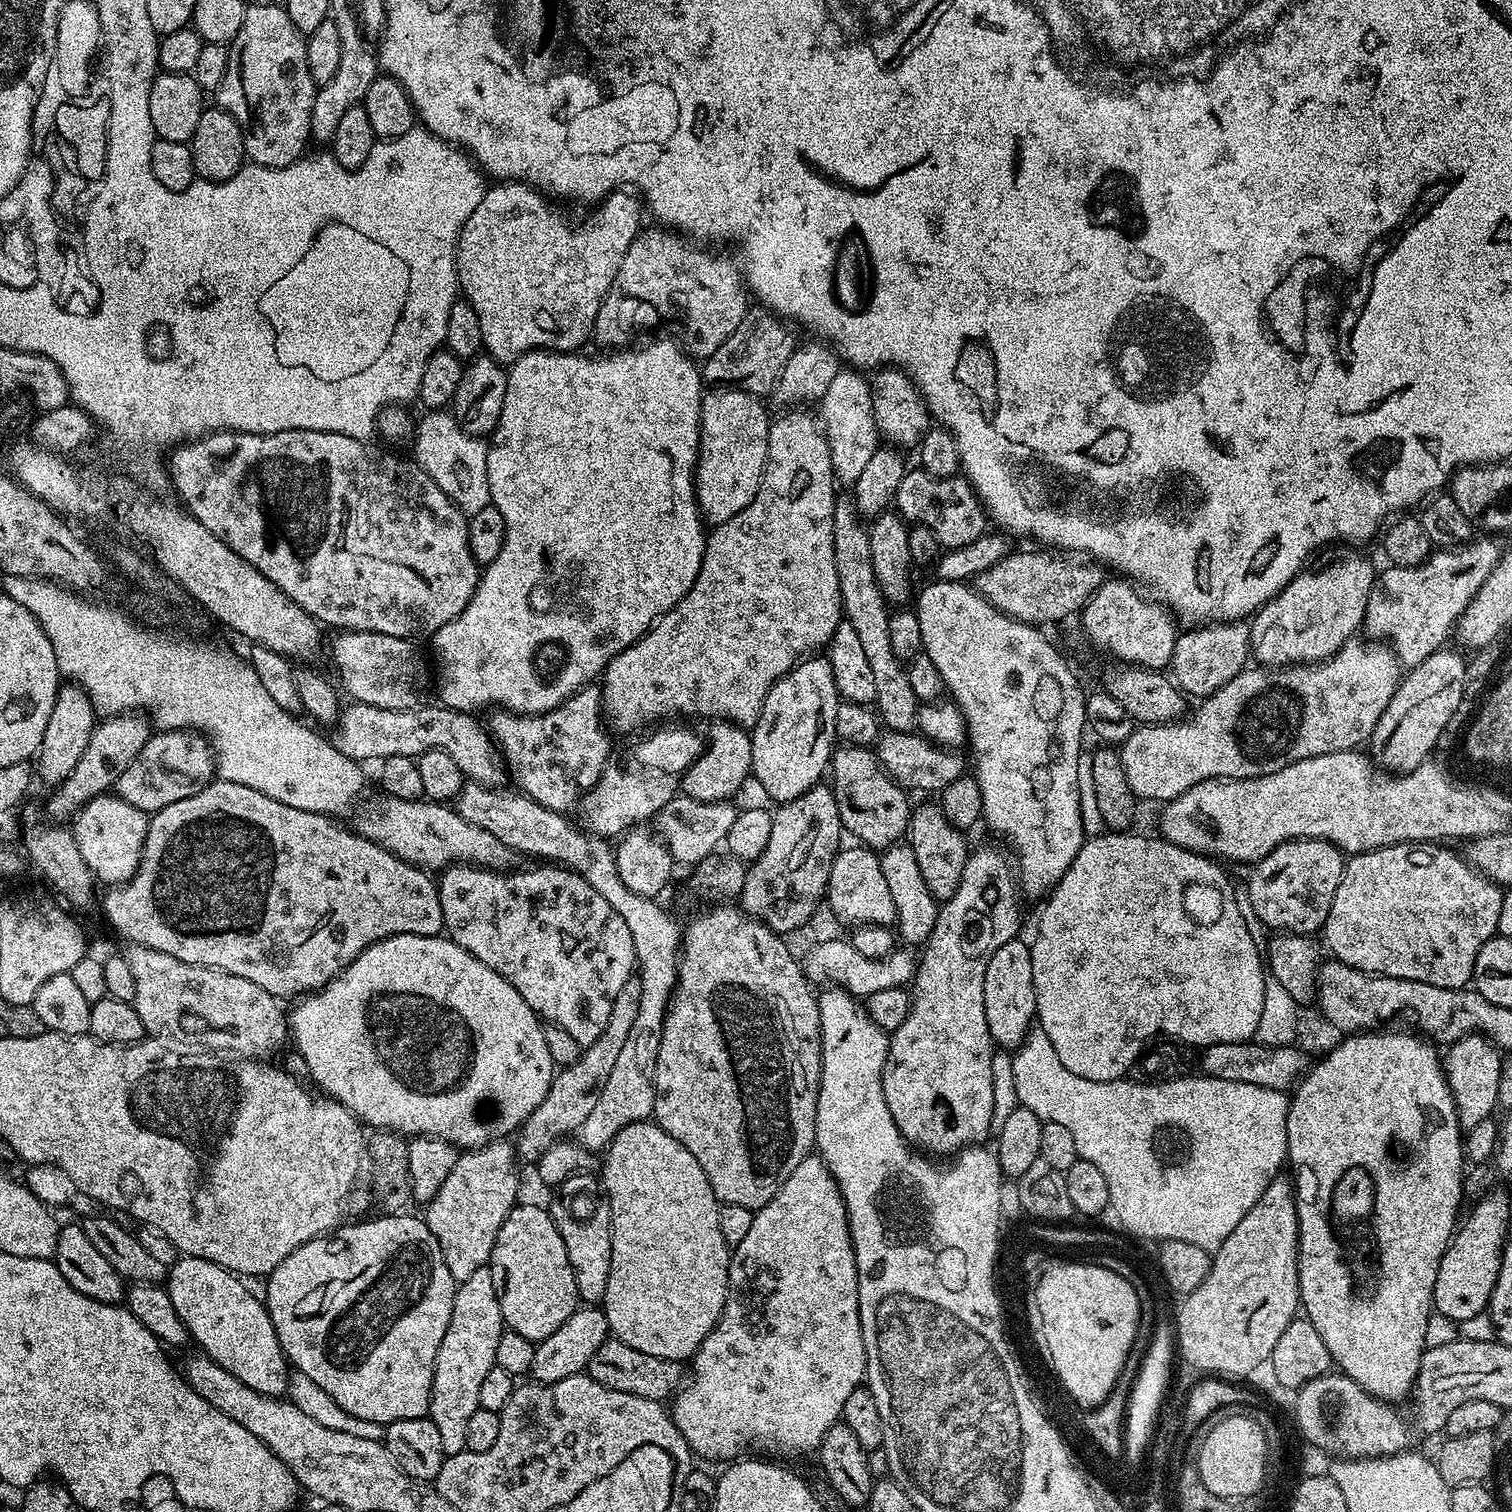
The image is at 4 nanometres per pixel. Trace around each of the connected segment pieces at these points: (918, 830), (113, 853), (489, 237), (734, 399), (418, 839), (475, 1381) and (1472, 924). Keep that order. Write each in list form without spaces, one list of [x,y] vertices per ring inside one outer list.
[[[939,803],[916,804],[912,809],[912,817],[908,823],[907,843],[914,850],[914,858],[918,858],[918,867],[922,878],[926,881],[926,890],[937,902],[954,898],[954,890],[958,890],[958,882],[962,882],[962,870],[966,870],[966,862],[970,855],[970,847],[964,841],[965,833],[946,818]]]
[[[115,794],[95,796],[76,813],[70,827],[78,842],[78,851],[101,885],[119,886],[138,870],[149,819],[149,813],[135,809]]]
[[[523,182],[493,185],[485,191],[474,214],[466,218],[456,243],[456,283],[463,299],[478,314],[483,351],[500,364],[511,366],[527,352],[551,349],[572,354],[583,349],[580,347],[593,335],[598,310],[614,282],[614,274],[618,274],[620,260],[641,231],[641,201],[631,191],[613,190],[581,224],[568,224],[558,209],[544,201],[545,193],[532,185]]]
[[[720,386],[717,389],[717,392],[705,391],[700,402],[700,455],[694,477],[696,504],[701,517],[712,526],[734,518],[734,514],[754,502],[766,466],[770,423],[770,415],[764,409],[765,401],[761,397],[752,396],[735,386]]]
[[[385,795],[384,800],[368,808],[368,816],[354,824],[355,831],[382,846],[388,852],[425,870],[443,870],[454,864],[470,864],[477,868],[508,870],[518,860],[518,854],[510,846],[498,842],[490,830],[474,826],[457,814],[455,807],[427,799],[399,800]]]
[[[491,1267],[474,1270],[470,1278],[457,1283],[450,1326],[446,1326],[446,1335],[442,1338],[442,1346],[438,1346],[438,1358],[434,1362],[427,1417],[438,1426],[438,1434],[442,1434],[445,1456],[456,1456],[466,1449],[466,1426],[470,1423],[470,1414],[481,1407],[478,1393],[486,1373],[496,1367],[498,1338],[502,1338],[505,1331]]]
[[[1409,842],[1406,844],[1391,844],[1390,846],[1386,846],[1385,848],[1375,848],[1374,850],[1370,850],[1369,852],[1358,852],[1355,853],[1345,863],[1344,873],[1342,874],[1342,882],[1338,886],[1338,890],[1334,894],[1334,902],[1330,906],[1330,914],[1326,918],[1326,922],[1324,923],[1322,929],[1322,937],[1324,936],[1323,943],[1326,945],[1328,943],[1328,948],[1333,957],[1335,959],[1340,960],[1343,964],[1349,964],[1350,966],[1354,966],[1358,970],[1362,970],[1363,972],[1373,972],[1376,976],[1393,976],[1394,978],[1410,978],[1411,980],[1417,980],[1418,982],[1430,982],[1434,986],[1438,986],[1439,988],[1464,988],[1465,985],[1469,983],[1472,979],[1472,971],[1474,970],[1474,962],[1478,958],[1478,950],[1482,950],[1482,946],[1488,941],[1491,936],[1497,935],[1499,926],[1500,926],[1500,915],[1502,914],[1502,902],[1504,901],[1504,892],[1502,891],[1501,885],[1496,884],[1493,880],[1488,879],[1488,877],[1482,875],[1482,873],[1476,871],[1475,868],[1472,867],[1471,863],[1467,859],[1464,860],[1459,856],[1456,852],[1451,852],[1448,848],[1443,848],[1445,845],[1440,842]]]

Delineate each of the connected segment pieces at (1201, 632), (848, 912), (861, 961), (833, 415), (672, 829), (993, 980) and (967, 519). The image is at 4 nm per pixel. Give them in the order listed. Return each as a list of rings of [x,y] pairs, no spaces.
[[[1209,622],[1189,627],[1181,631],[1174,642],[1174,654],[1170,665],[1170,676],[1181,692],[1192,698],[1214,695],[1222,686],[1226,686],[1238,673],[1244,671],[1250,660],[1248,634],[1250,628],[1244,622]]]
[[[867,846],[855,847],[841,847],[834,858],[828,879],[826,908],[828,904],[829,910],[842,923],[848,924],[847,926],[862,924],[895,925],[894,898],[890,894],[890,886],[886,886],[886,878],[880,869],[879,855]]]
[[[851,939],[844,940],[820,940],[805,956],[802,956],[804,975],[816,986],[835,986],[845,988],[852,996],[866,998],[870,994],[876,994],[878,990],[890,990],[891,988],[904,988],[913,983],[918,963],[915,955],[911,956],[909,949],[897,946],[886,958],[865,958],[858,950],[854,950]]]
[[[841,370],[834,382],[830,382],[830,390],[826,390],[826,394],[818,402],[818,423],[830,450],[832,475],[841,485],[848,486],[855,485],[858,474],[862,474],[868,459],[873,456],[882,440],[874,422],[872,385],[860,376],[863,375],[856,370]]]
[[[677,794],[673,800],[666,802],[663,810],[654,817],[654,825],[656,824],[657,828],[655,831],[677,865],[695,866],[705,857],[713,855],[727,841],[730,826],[734,826],[738,811],[737,805],[734,805],[735,803],[727,800],[698,802],[689,796]]]
[[[1017,938],[1006,942],[1006,946],[998,946],[990,966],[986,966],[986,1026],[990,1026],[993,1045],[1004,1050],[1019,1048],[1036,1020],[1032,949],[1022,940]]]
[[[919,466],[913,468],[913,472],[912,469],[905,471],[902,482],[898,482],[898,494],[894,501],[895,511],[903,516],[909,525],[930,526],[944,550],[961,548],[985,535],[987,528],[984,527],[989,527],[990,524],[988,514],[969,480],[960,474],[939,480]]]

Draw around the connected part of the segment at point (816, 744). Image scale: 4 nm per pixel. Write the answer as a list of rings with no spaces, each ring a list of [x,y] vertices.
[[[805,658],[796,664],[781,680],[778,680],[775,686],[770,690],[770,694],[766,694],[766,702],[762,706],[762,714],[758,718],[756,725],[750,729],[750,735],[752,738],[752,776],[754,780],[764,787],[764,792],[770,799],[776,800],[777,805],[790,802],[794,798],[798,798],[802,794],[806,794],[806,790],[817,787],[821,783],[820,775],[827,773],[830,768],[830,761],[832,759],[832,753],[834,751],[834,745],[837,743],[836,731],[834,730],[834,714],[838,714],[838,706],[842,703],[842,697],[836,683],[834,682],[834,674],[832,668],[828,664],[827,659],[820,658],[820,660],[812,660],[816,658]]]

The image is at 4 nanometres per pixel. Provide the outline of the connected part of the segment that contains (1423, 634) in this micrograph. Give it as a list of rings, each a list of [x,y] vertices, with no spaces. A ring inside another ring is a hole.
[[[1491,535],[1481,537],[1457,543],[1449,552],[1433,551],[1423,564],[1412,568],[1388,566],[1377,575],[1366,602],[1362,628],[1373,641],[1387,642],[1405,669],[1416,668],[1427,656],[1445,647],[1444,639],[1453,635],[1457,618],[1478,594],[1482,582],[1490,578],[1502,547]]]

